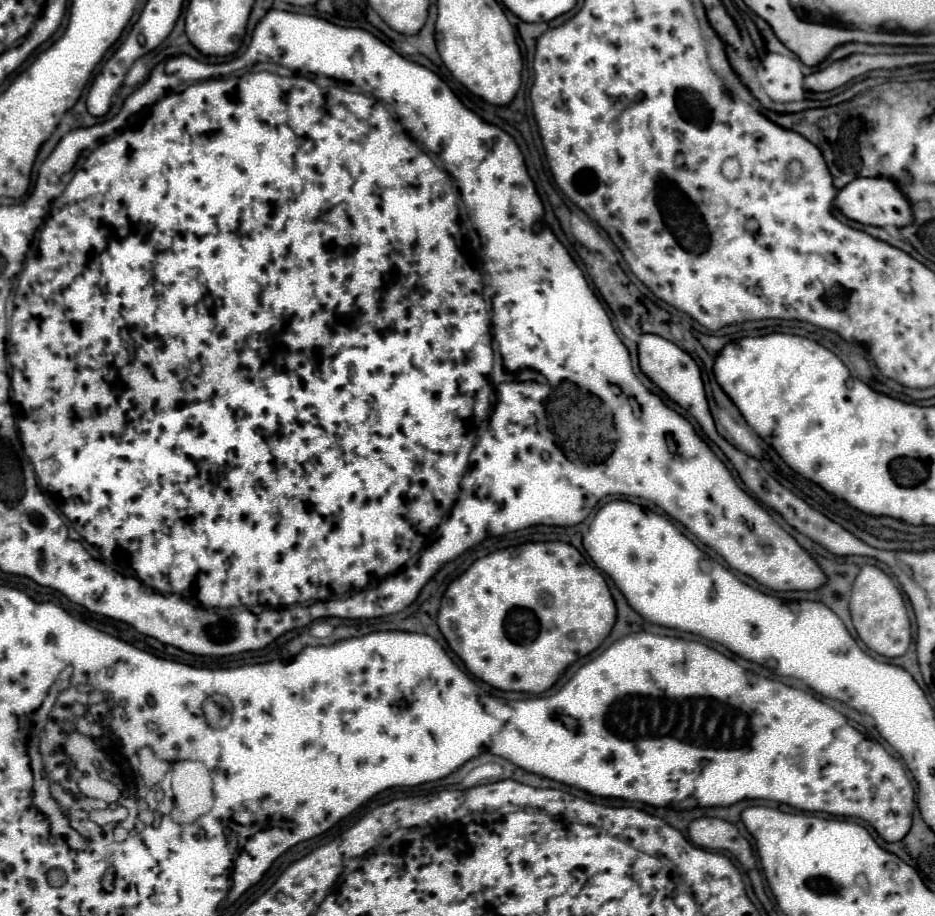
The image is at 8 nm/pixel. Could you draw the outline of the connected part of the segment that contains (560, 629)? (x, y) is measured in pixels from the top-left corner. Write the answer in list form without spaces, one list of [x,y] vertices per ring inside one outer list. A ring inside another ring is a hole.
[[[527,542],[527,544],[521,544],[521,546],[511,546],[509,548],[503,548],[479,560],[475,560],[459,578],[455,578],[449,588],[445,590],[443,598],[441,598],[441,606],[439,606],[439,616],[437,616],[437,624],[439,624],[439,630],[443,632],[445,640],[449,642],[449,648],[455,652],[463,664],[467,666],[467,670],[491,684],[493,688],[499,688],[499,690],[517,690],[517,692],[533,692],[533,694],[541,694],[545,690],[549,690],[557,678],[563,674],[563,670],[573,664],[575,660],[579,660],[581,656],[587,656],[589,652],[593,652],[605,638],[607,634],[611,632],[613,624],[615,624],[615,616],[617,616],[617,610],[615,610],[615,602],[611,598],[611,592],[601,576],[601,572],[591,566],[581,554],[577,548],[573,548],[571,544],[567,542]]]

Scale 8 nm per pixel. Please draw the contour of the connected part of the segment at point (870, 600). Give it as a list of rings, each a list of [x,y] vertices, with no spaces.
[[[863,566],[859,576],[855,578],[853,584],[853,592],[851,592],[851,618],[853,618],[853,626],[859,634],[859,638],[865,642],[865,646],[881,656],[887,658],[895,658],[895,656],[903,656],[911,644],[911,624],[909,624],[909,616],[903,604],[903,596],[897,590],[897,586],[893,584],[893,580],[879,570],[877,566]]]

